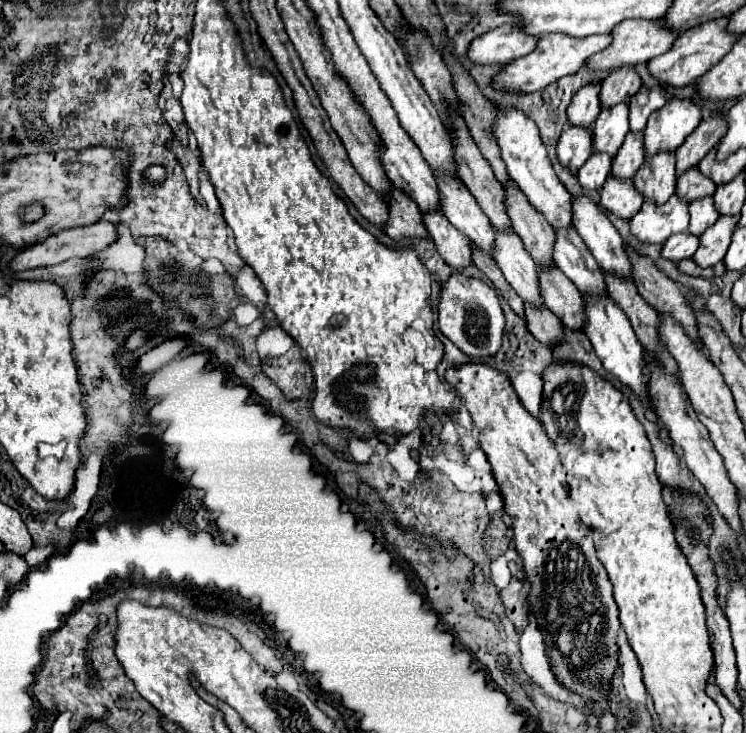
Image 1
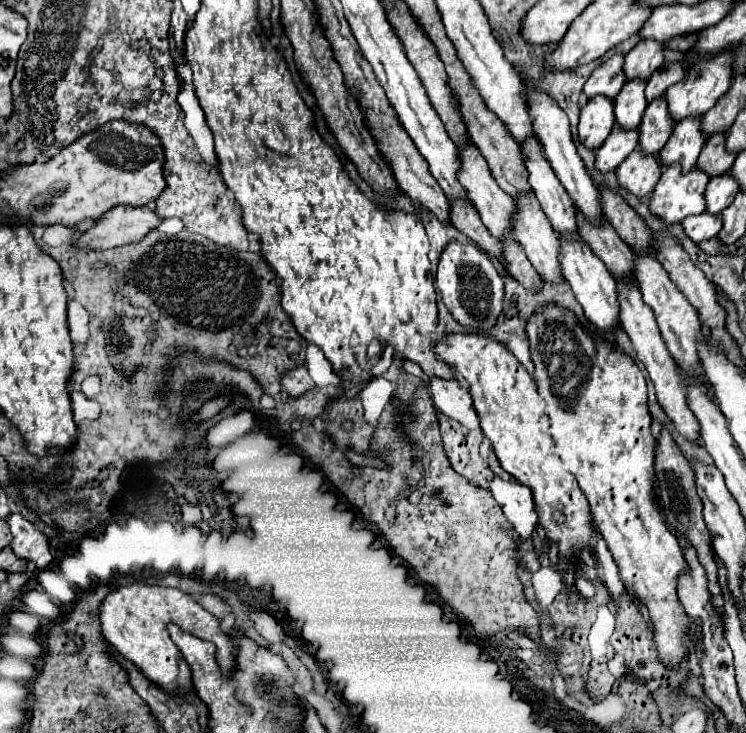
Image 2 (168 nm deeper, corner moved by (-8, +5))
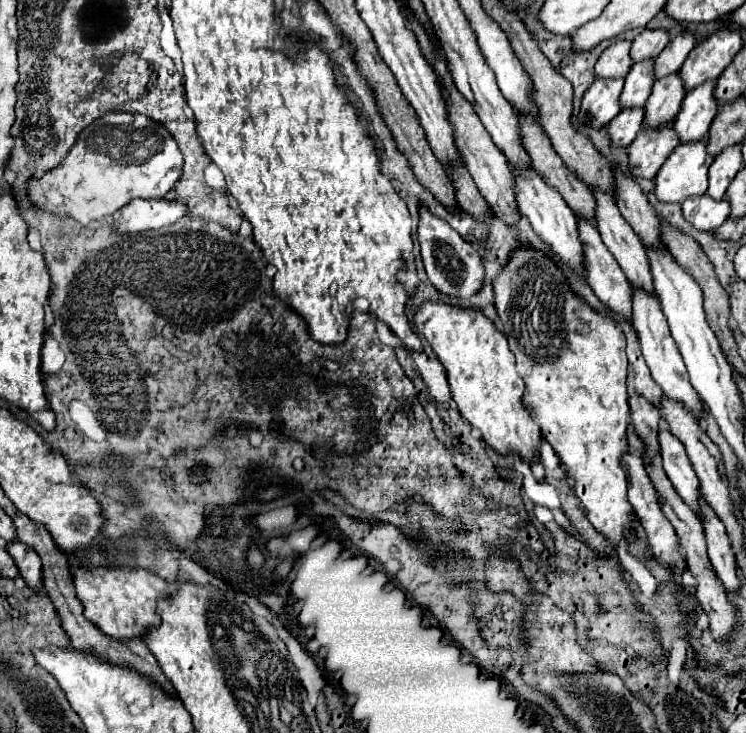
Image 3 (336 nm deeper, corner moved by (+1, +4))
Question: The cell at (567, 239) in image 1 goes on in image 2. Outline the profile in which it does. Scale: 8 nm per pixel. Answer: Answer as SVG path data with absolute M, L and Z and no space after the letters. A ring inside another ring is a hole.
M528 141L522 153L524 153L526 169L530 173L530 185L534 189L534 195L540 201L542 211L546 213L554 231L560 237L576 235L578 223L576 223L574 203L570 201L566 189L562 189L562 183L554 175L542 149L538 147L536 141Z

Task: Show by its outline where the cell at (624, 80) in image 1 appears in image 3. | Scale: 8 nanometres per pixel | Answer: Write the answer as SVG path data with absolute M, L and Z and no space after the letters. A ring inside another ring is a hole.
M655 28L655 30L643 30L635 40L631 48L631 58L633 62L645 60L645 58L655 58L669 42L669 30Z

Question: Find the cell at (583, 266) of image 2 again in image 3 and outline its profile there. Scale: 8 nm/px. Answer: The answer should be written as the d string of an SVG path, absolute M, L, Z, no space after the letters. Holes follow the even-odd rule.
M533 166L529 168L529 174L521 174L521 170L511 170L511 174L515 178L519 210L529 218L535 232L549 244L551 252L557 254L569 268L573 268L577 274L585 274L583 250L577 234L577 220L575 214L569 210L567 202L561 198L557 190L553 190L553 186L545 182L545 178L541 178L541 174L537 174L537 170L533 170Z

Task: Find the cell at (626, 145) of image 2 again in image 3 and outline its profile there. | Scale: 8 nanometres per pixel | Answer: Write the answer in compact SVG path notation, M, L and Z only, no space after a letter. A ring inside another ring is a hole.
M637 108L637 110L621 110L609 122L609 134L611 134L613 146L629 146L635 140L637 132L641 130L643 116L645 116L645 110L643 108Z

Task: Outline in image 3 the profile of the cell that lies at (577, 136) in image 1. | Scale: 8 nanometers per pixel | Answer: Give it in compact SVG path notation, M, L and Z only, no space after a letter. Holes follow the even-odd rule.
M597 78L585 92L581 104L581 116L587 116L593 126L605 126L615 114L619 114L623 78Z

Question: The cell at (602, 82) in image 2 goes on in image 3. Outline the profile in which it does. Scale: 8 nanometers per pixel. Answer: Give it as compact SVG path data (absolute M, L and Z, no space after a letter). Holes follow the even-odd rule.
M617 40L613 42L597 60L595 64L595 74L599 78L625 78L631 70L631 42L627 40Z

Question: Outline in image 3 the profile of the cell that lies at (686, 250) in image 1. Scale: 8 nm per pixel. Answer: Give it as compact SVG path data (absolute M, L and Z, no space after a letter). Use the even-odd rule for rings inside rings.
M707 194L683 202L683 216L697 230L717 230L729 218L729 200L713 200Z

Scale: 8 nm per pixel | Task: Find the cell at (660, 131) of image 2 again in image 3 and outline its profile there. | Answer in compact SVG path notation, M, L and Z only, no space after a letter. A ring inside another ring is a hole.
M681 74L659 78L645 104L645 126L661 126L679 114L687 90L681 90Z

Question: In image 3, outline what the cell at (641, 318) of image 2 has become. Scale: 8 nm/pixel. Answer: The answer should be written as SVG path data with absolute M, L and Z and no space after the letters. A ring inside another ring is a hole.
M577 220L577 232L581 234L581 244L585 246L585 266L589 266L587 284L593 288L597 298L605 302L611 310L631 318L631 286L627 276L617 266L613 254L601 242L601 236L593 222Z

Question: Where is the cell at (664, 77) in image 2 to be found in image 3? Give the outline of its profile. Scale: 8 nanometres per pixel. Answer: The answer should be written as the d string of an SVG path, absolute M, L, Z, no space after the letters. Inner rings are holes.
M687 30L681 32L679 36L675 36L665 46L665 50L657 56L657 60L655 60L655 76L663 78L667 74L677 72L683 66L687 54L695 48L695 44L697 44L695 36L691 32L687 32Z

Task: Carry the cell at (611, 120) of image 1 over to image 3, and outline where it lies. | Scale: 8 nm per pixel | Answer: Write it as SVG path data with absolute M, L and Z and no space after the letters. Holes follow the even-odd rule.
M641 60L631 66L625 78L625 88L621 92L621 108L645 106L653 88L653 60Z

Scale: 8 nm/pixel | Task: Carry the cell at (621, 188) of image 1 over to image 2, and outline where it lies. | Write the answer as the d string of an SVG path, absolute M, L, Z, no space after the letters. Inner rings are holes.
M634 149L634 153L630 153L630 157L626 157L626 161L622 161L622 165L616 169L618 185L638 199L650 197L656 181L660 179L660 173L662 167L656 157L642 155L638 149Z

